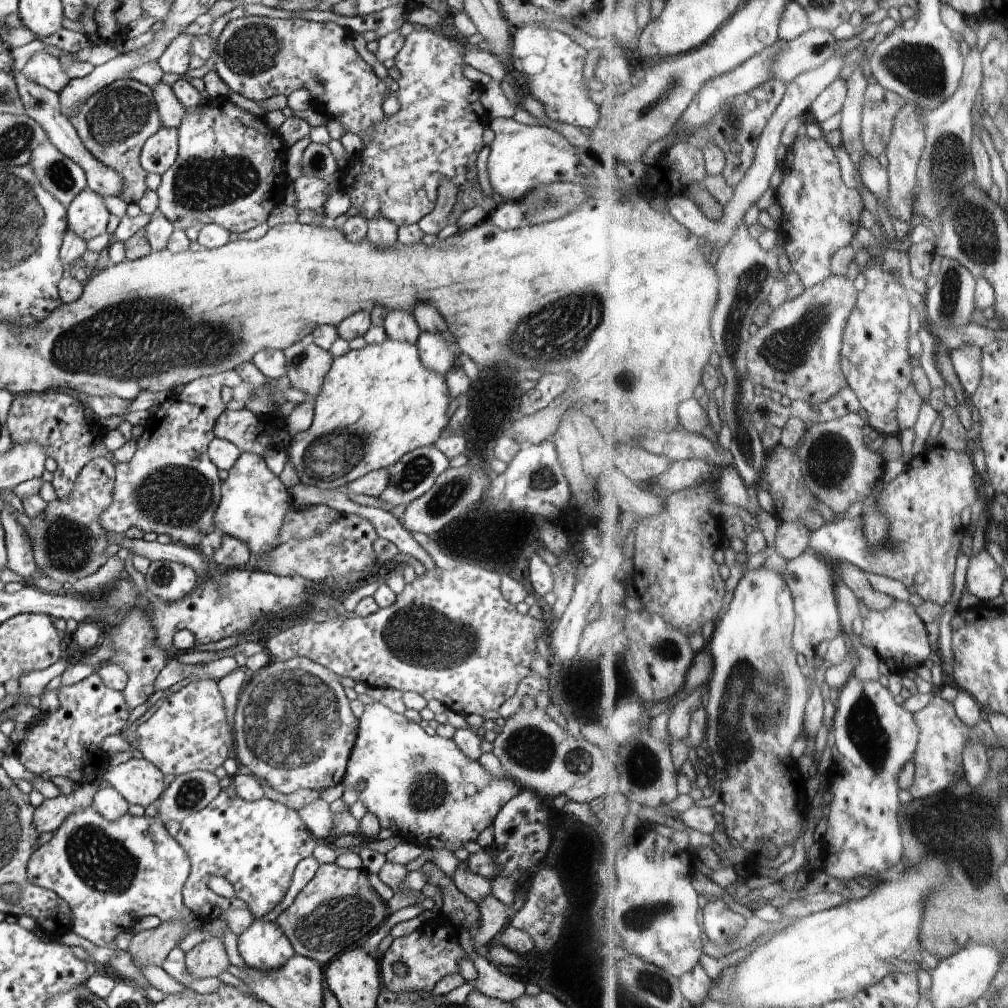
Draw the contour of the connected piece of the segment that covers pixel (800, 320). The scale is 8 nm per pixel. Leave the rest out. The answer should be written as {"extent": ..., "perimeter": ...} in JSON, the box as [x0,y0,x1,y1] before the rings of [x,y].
{"extent":[750,274,861,407],"perimeter":[[[834,274],[829,280],[807,289],[798,298],[789,300],[773,310],[767,325],[762,327],[750,342],[750,380],[764,388],[779,391],[792,401],[808,400],[815,407],[821,407],[828,400],[834,400],[834,396],[840,396],[846,388],[850,388],[849,377],[843,368],[843,351],[846,330],[861,296],[854,281],[844,274]]]}

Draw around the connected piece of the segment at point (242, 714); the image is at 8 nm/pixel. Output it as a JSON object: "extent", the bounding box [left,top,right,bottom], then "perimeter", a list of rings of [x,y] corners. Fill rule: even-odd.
{"extent":[232,657,359,794],"perimeter":[[[304,657],[272,660],[253,674],[242,688],[234,712],[232,731],[236,736],[234,750],[238,763],[247,766],[258,778],[264,778],[270,788],[282,794],[302,789],[320,792],[341,784],[359,728],[359,719],[351,710],[351,700],[346,696],[341,681],[328,668]]]}

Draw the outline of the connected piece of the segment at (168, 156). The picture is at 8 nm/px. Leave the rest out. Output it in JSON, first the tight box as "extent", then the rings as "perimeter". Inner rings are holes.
{"extent":[140,126,178,176],"perimeter":[[[163,126],[144,142],[140,163],[146,173],[155,173],[161,176],[174,165],[177,155],[178,130]]]}

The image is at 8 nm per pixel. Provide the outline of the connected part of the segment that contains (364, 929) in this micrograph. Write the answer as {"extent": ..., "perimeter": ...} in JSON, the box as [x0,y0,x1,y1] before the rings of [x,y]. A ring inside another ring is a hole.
{"extent":[275,863,390,967],"perimeter":[[[331,863],[320,865],[314,878],[304,886],[292,905],[276,918],[275,924],[290,940],[297,955],[316,960],[321,966],[325,967],[334,958],[349,949],[364,944],[389,915],[390,911],[387,904],[368,884],[368,872],[365,869],[345,870],[335,863]]]}

